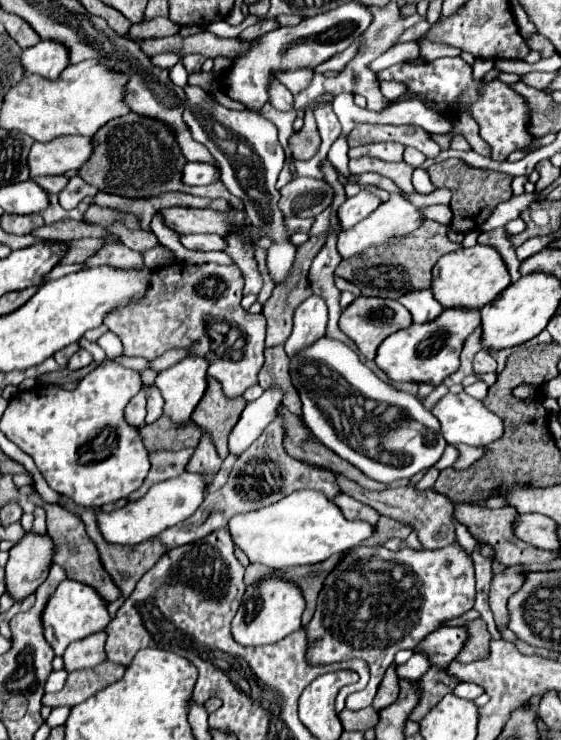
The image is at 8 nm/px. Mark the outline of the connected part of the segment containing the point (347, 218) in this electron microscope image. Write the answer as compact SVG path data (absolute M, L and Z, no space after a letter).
M361 188L361 192L357 196L347 198L347 202L339 208L339 224L341 224L341 230L347 230L347 228L355 226L357 222L361 222L379 204L381 204L379 202L379 196L375 196L373 192Z

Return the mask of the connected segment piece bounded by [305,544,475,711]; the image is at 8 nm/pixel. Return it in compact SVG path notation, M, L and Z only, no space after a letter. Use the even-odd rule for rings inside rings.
M455 544L441 550L411 550L401 548L397 552L383 546L357 546L343 554L339 564L325 578L323 590L317 598L317 610L313 620L305 626L309 638L307 660L311 664L329 664L351 658L361 658L369 664L371 678L363 691L348 696L345 708L358 711L371 706L375 692L385 676L385 670L393 664L395 654L401 648L415 648L423 636L441 628L445 622L463 616L475 604L475 576L471 558Z

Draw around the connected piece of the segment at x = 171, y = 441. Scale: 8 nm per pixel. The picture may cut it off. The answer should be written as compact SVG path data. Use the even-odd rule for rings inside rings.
M161 416L157 424L141 426L143 444L149 452L153 450L181 450L181 448L195 448L201 440L201 430L191 422L183 424L183 428L175 428L167 416Z

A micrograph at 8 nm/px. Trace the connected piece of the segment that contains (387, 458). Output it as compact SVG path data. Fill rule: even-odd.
M327 336L289 358L289 374L303 402L303 422L311 434L371 480L391 484L429 470L445 452L439 420L413 394L377 378L359 356Z

